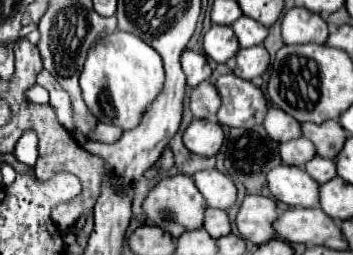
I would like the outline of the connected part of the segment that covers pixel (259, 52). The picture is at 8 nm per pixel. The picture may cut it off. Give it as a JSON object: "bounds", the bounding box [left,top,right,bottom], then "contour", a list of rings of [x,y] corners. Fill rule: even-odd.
{"bounds":[234,44,270,80],"contour":[[[262,44],[250,46],[250,48],[240,48],[236,54],[234,74],[244,80],[252,80],[252,78],[262,76],[264,70],[268,68],[268,64],[270,64],[270,56]]]}

